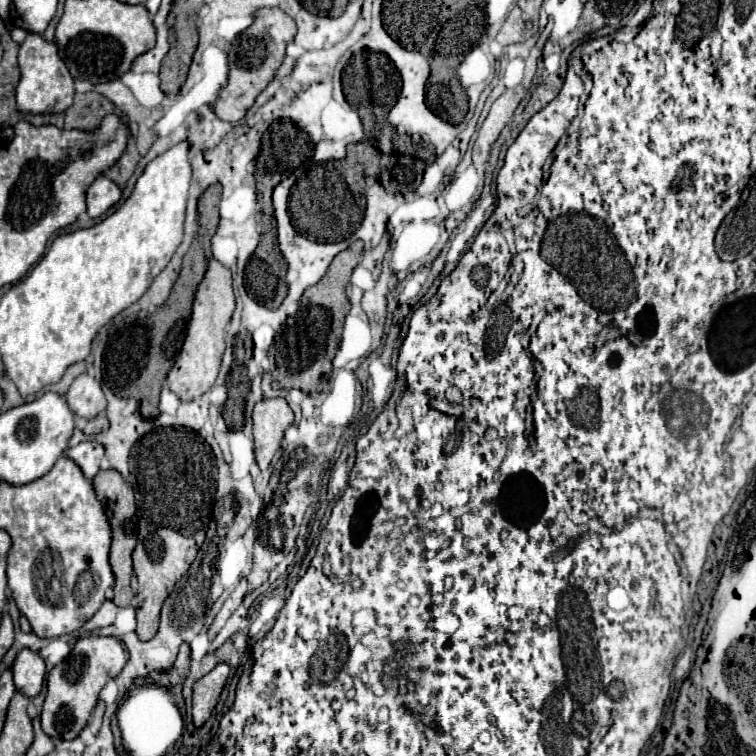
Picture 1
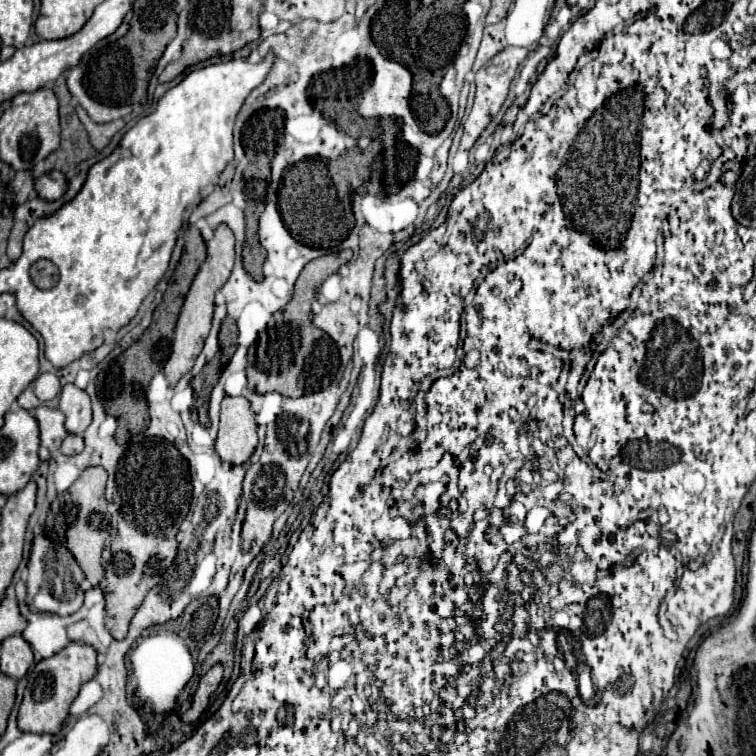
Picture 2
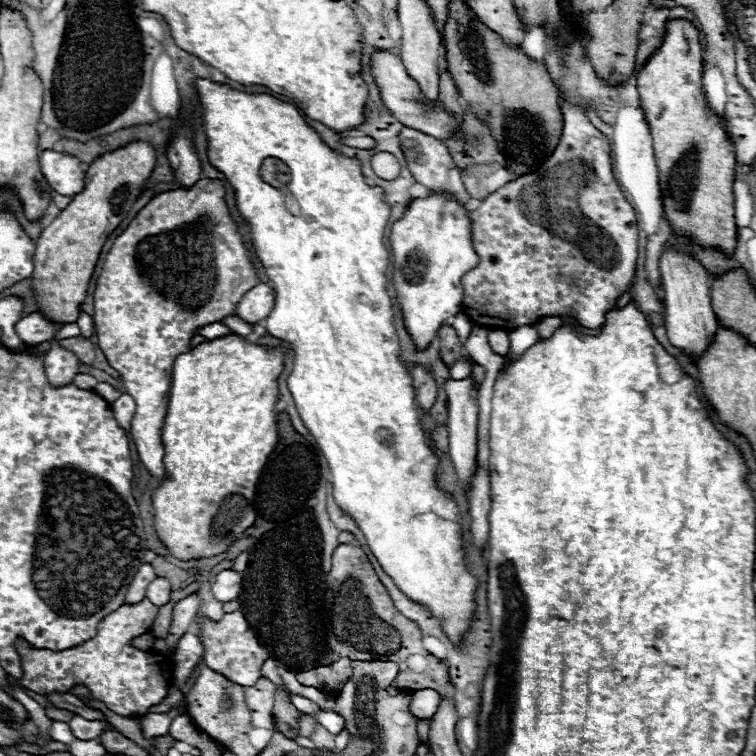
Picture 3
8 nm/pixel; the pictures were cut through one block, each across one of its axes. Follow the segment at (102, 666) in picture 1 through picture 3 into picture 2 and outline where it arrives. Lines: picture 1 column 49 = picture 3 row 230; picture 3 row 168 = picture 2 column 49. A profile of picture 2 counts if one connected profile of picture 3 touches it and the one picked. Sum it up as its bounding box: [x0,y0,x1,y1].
[18,642,96,734]

